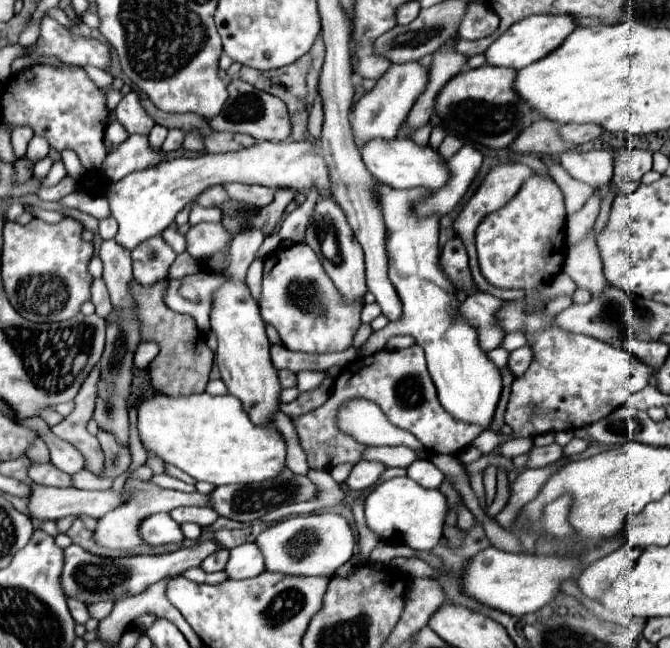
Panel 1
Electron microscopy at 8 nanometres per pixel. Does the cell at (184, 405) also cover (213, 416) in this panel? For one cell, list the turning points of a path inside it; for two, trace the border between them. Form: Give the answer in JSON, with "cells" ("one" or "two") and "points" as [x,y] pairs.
{"cells":"one","points":[[199,414]]}

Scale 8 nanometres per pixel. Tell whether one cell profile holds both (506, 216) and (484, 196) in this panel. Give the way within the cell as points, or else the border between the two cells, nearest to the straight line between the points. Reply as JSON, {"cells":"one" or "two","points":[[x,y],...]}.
{"cells":"two","points":[[525,294],[524,290],[495,287],[483,277],[478,262],[476,230],[487,215],[507,205],[534,172]]}

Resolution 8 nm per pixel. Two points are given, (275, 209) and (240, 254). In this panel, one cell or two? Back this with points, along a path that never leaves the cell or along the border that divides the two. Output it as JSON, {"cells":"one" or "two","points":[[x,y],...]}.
{"cells":"two","points":[[230,240],[233,240],[235,238],[236,232],[243,232],[245,229],[250,228],[259,228],[263,232],[263,235],[266,237]]}

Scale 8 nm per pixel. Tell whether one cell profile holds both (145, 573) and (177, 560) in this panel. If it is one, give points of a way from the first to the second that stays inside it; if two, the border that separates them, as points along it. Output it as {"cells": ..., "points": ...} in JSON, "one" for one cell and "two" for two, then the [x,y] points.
{"cells":"one","points":[[160,565]]}

